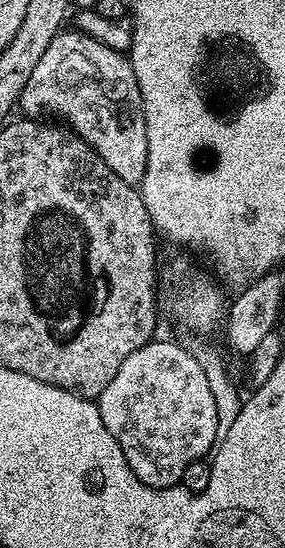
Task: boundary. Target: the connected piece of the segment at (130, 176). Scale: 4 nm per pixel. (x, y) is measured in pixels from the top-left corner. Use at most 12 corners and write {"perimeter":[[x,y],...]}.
{"perimeter":[[74,28],[17,106],[56,114],[138,187],[141,88],[124,51]]}

